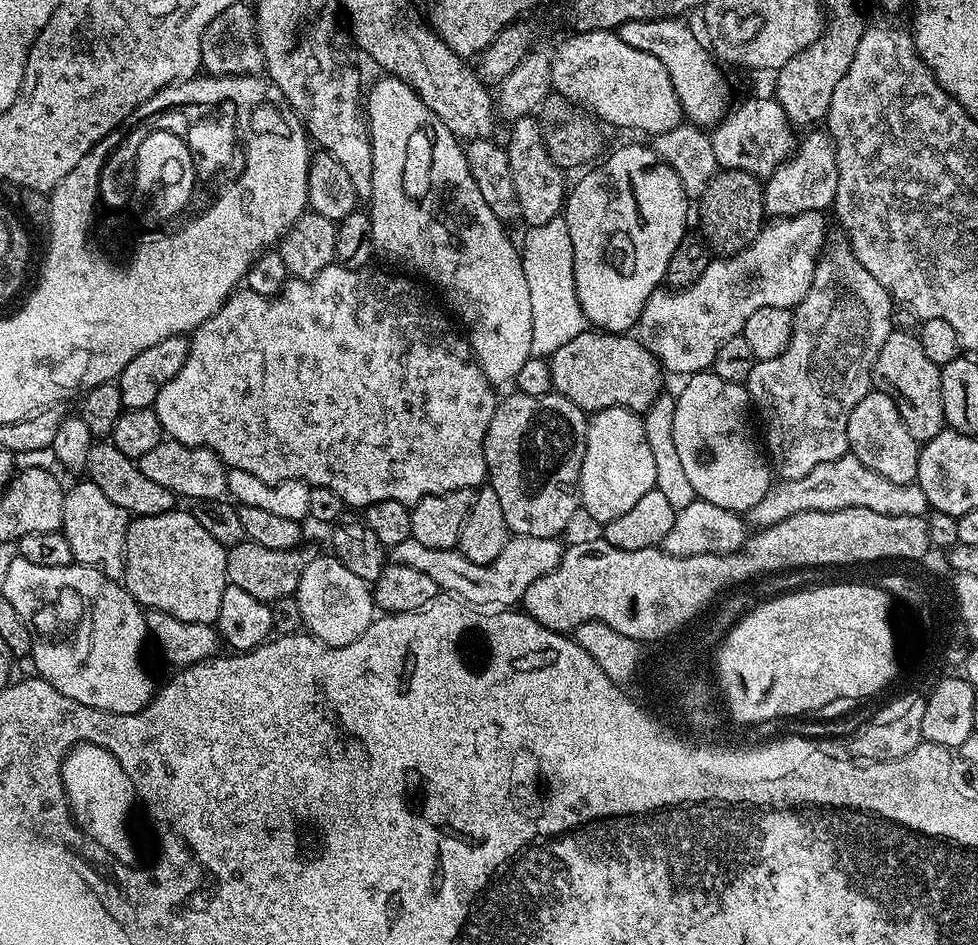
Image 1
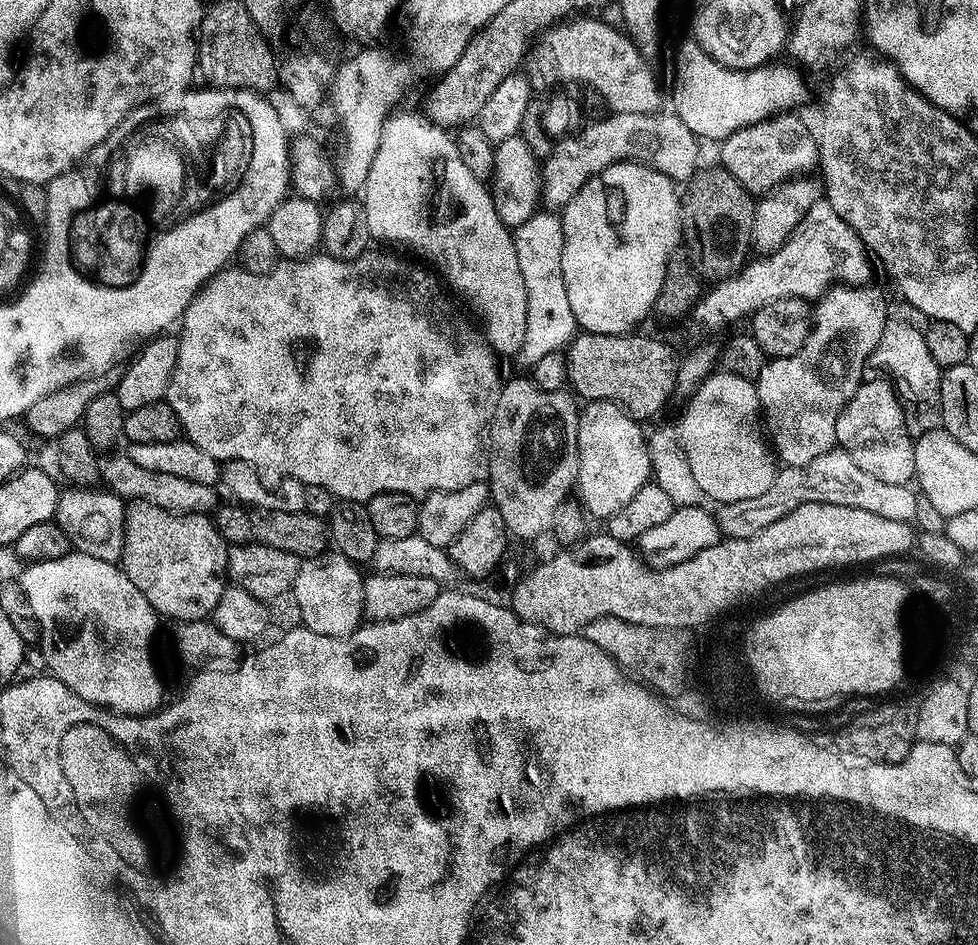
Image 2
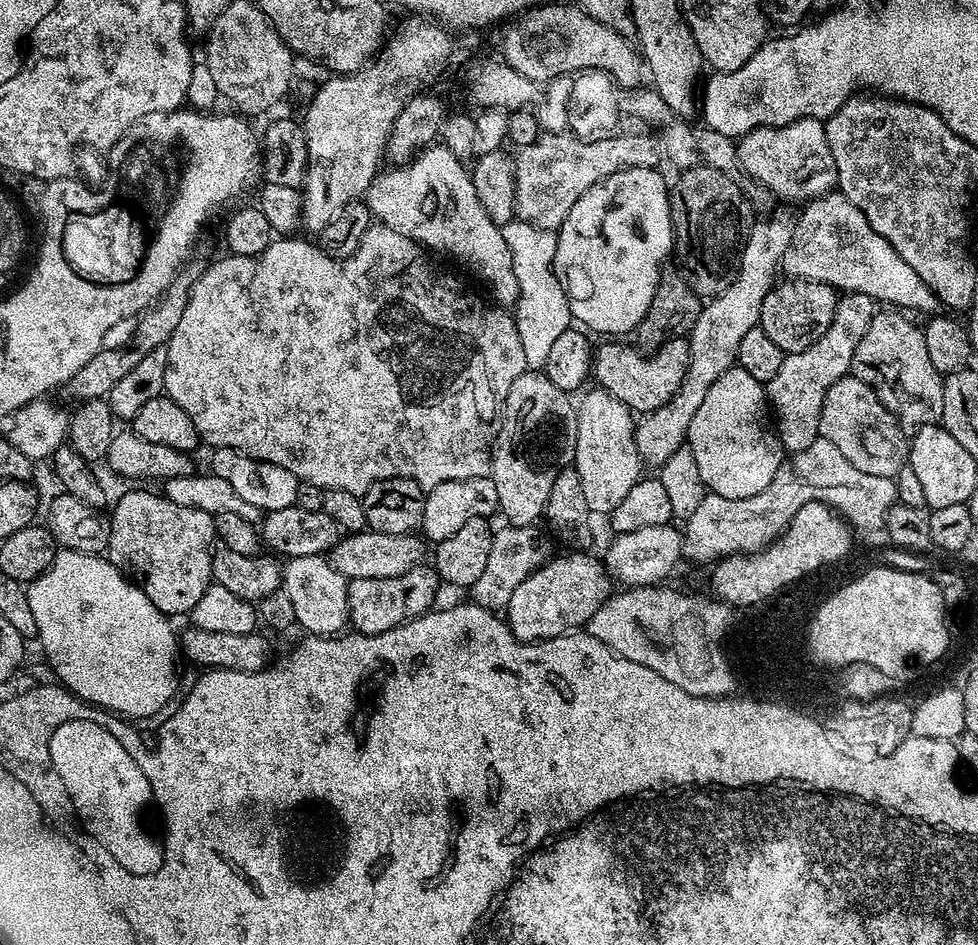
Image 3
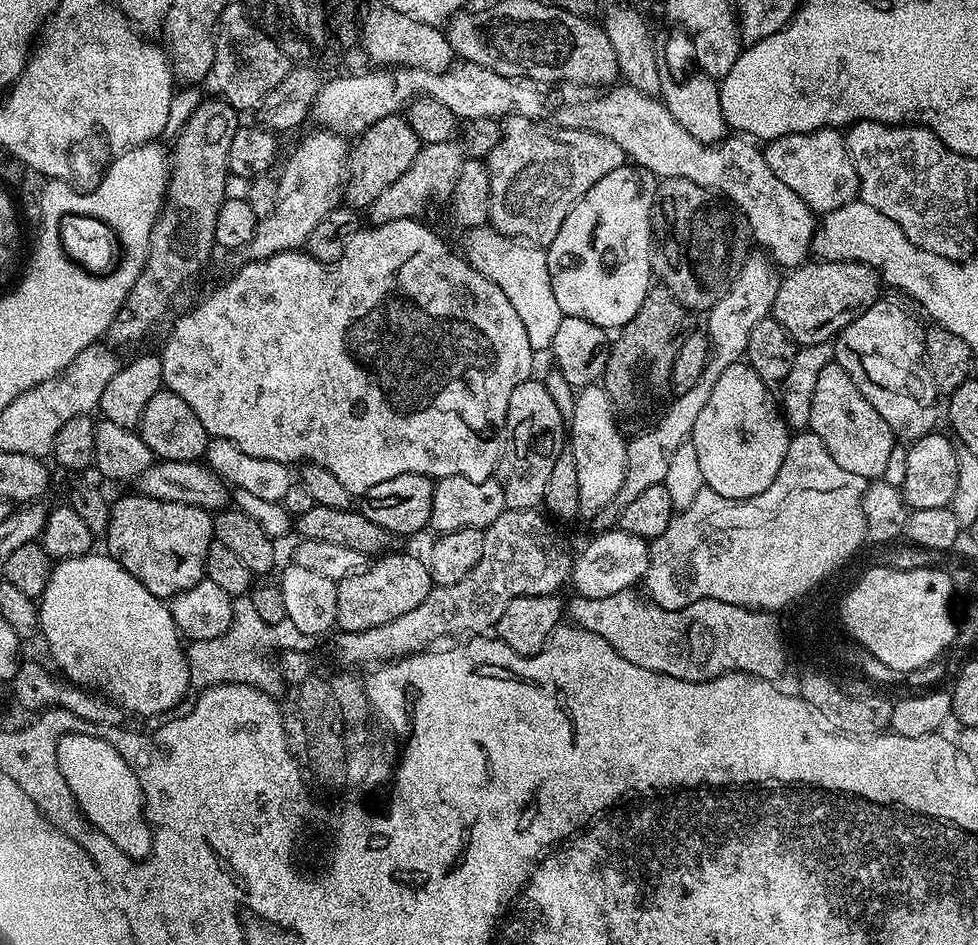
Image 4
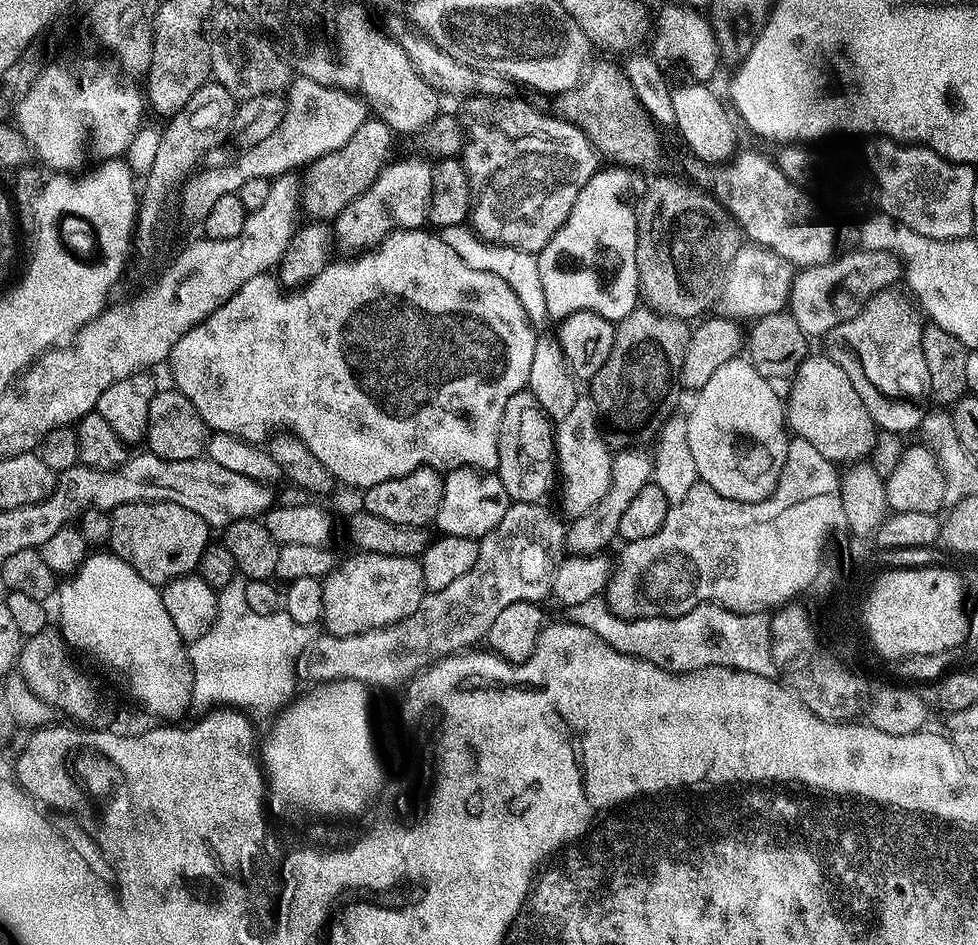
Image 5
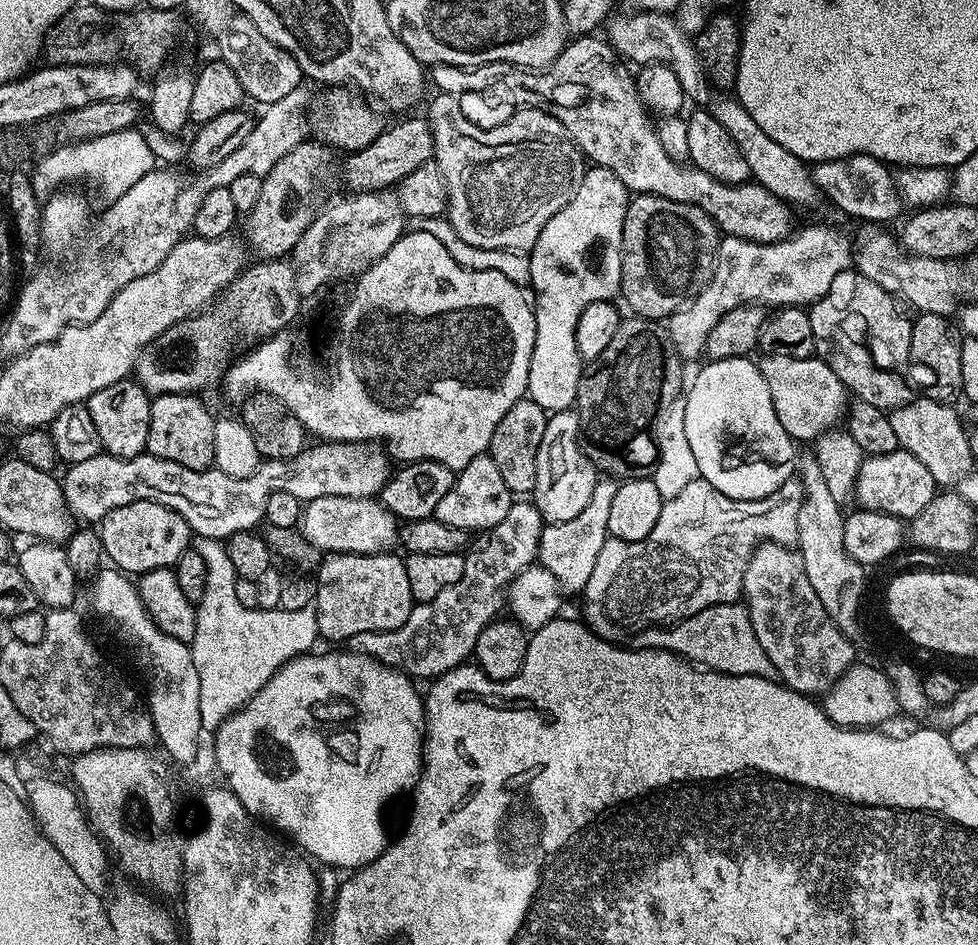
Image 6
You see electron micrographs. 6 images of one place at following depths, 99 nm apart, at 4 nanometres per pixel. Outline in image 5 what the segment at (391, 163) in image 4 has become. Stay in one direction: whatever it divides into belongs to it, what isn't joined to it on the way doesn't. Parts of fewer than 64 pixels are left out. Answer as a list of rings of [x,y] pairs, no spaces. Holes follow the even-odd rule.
[[[368,118],[364,121],[364,124],[358,127],[358,130],[355,130],[354,136],[350,138],[350,140],[346,142],[344,146],[342,146],[340,149],[333,150],[333,152],[326,153],[326,155],[320,156],[318,159],[308,164],[307,167],[303,169],[302,173],[304,173],[304,180],[302,176],[302,183],[299,185],[298,188],[298,196],[299,199],[302,201],[303,211],[305,208],[305,210],[308,211],[310,215],[312,215],[309,217],[311,217],[313,221],[321,221],[321,222],[335,221],[337,214],[342,210],[346,210],[346,206],[350,206],[350,202],[354,202],[354,198],[358,198],[359,196],[361,196],[361,194],[363,194],[365,190],[367,190],[368,187],[371,186],[373,182],[376,181],[376,179],[378,178],[378,174],[381,172],[382,169],[384,169],[385,164],[389,163],[390,157],[393,155],[393,153],[391,154],[392,139],[394,139],[394,133],[392,129],[384,125],[384,123],[382,123],[381,120],[375,118]]]

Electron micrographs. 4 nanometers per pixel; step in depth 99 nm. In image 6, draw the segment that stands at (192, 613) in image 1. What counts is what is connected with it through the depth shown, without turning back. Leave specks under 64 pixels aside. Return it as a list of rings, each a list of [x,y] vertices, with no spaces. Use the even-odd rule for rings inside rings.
[[[160,498],[132,501],[110,510],[99,521],[98,531],[105,557],[125,574],[143,574],[150,568],[172,568],[194,536],[188,519]]]

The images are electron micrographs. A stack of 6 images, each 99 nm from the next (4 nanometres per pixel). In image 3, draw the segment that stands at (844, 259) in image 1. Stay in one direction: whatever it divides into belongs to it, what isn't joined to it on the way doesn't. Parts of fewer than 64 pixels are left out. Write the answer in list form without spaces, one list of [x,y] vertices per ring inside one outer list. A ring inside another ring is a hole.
[[[849,293],[839,299],[831,326],[813,345],[800,353],[785,355],[778,374],[766,385],[770,408],[776,411],[774,431],[789,453],[806,450],[820,436],[820,415],[826,390],[849,371],[856,347],[869,329],[876,313],[876,302],[868,295]]]

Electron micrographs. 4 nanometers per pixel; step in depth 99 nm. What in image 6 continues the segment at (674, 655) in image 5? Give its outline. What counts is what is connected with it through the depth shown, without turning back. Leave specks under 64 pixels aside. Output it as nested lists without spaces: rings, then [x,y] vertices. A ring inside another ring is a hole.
[[[717,602],[701,607],[701,624],[692,620],[689,624],[678,625],[677,628],[648,630],[643,633],[643,643],[653,648],[666,648],[692,662],[705,660],[709,669],[727,672],[729,676],[761,676],[767,680],[776,680],[776,668],[764,656],[747,609],[737,604]]]

